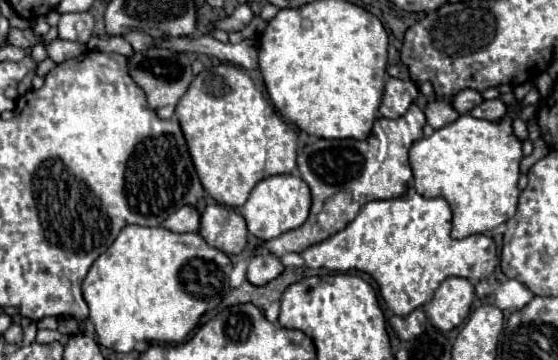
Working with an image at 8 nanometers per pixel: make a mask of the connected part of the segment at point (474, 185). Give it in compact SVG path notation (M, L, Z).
M460 115L454 123L444 125L442 129L436 129L430 137L422 137L420 141L416 141L410 149L410 165L412 165L412 173L414 173L414 181L416 181L416 191L422 197L442 197L448 201L450 209L452 209L452 237L454 239L464 239L476 233L490 233L494 227L502 225L504 221L508 221L514 213L516 213L516 205L518 205L518 177L520 177L520 159L522 159L522 143L516 139L514 131L512 131L512 121L506 117L502 123L488 123L486 119L476 119L472 115Z

